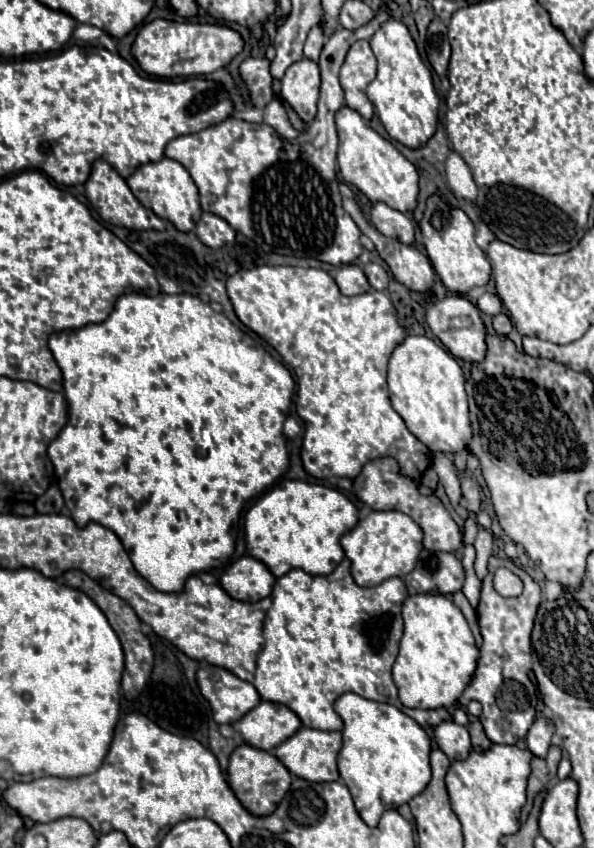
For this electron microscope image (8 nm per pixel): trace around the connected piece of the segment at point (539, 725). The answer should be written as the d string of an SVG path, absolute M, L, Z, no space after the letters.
M538 718L532 728L528 730L528 736L526 736L526 742L528 742L528 750L538 756L538 758L544 758L548 748L550 748L550 738L554 734L554 724L546 718Z

